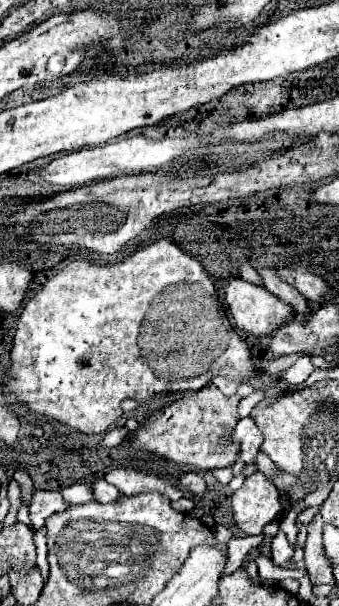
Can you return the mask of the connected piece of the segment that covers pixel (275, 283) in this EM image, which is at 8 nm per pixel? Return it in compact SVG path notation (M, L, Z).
M258 268L258 274L262 276L266 290L270 290L274 296L282 298L282 302L290 304L296 310L296 314L306 314L308 312L310 306L308 306L306 298L294 286L282 282L272 268Z

